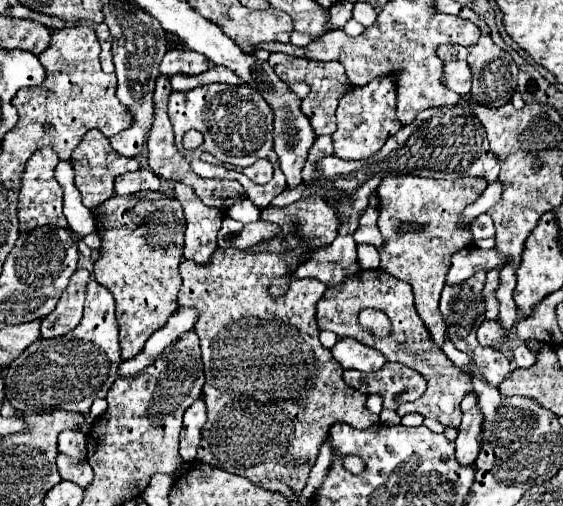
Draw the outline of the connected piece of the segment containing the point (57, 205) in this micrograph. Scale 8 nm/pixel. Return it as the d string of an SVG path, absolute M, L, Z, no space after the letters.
M42 148L30 156L30 160L24 166L22 172L22 184L20 184L20 196L18 196L18 222L20 222L20 232L28 232L36 226L44 224L58 224L66 228L66 218L62 212L62 188L58 180L54 178L54 170L58 166L58 154L52 148Z

